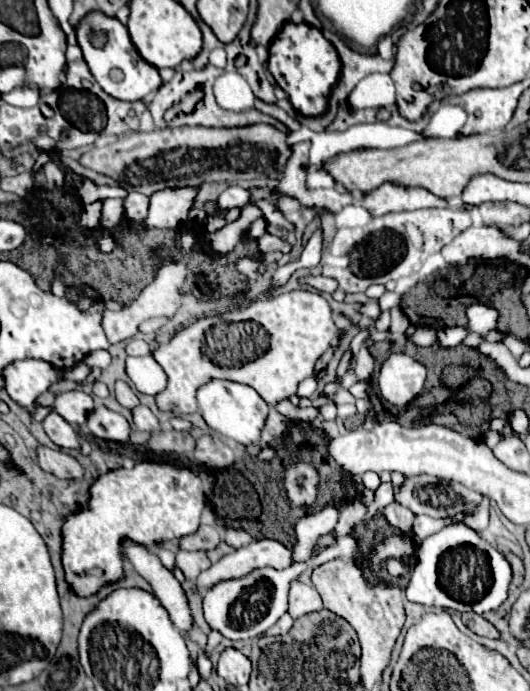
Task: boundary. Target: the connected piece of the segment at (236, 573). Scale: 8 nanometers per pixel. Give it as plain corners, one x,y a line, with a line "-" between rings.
271,538
253,540
251,544
223,556
211,568
201,572
195,584
199,590
209,590
219,580
241,578
249,574
251,570
263,568
263,566
281,570
281,568
287,568
291,562
293,562
293,550
283,546
281,542
271,540

